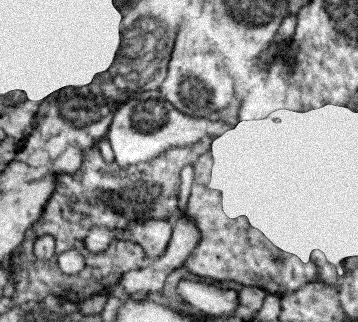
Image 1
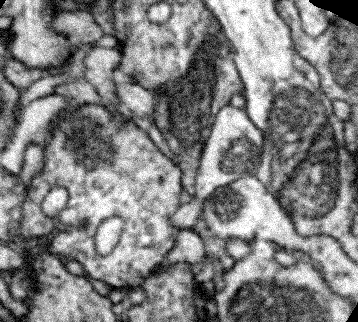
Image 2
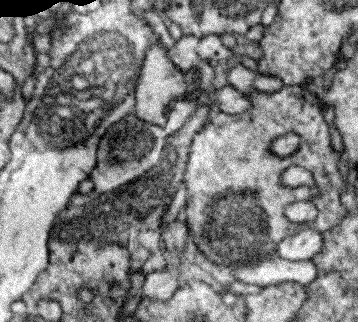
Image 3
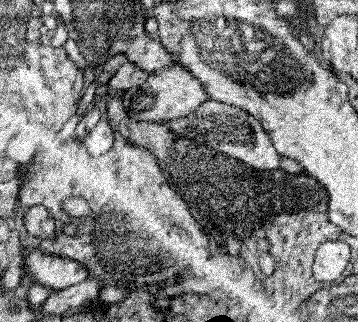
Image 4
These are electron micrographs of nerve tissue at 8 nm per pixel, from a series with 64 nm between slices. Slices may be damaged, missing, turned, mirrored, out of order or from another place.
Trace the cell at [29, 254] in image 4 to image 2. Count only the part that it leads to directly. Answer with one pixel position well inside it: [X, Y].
[32, 158]

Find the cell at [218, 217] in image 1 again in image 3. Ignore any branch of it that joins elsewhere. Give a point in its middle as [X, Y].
[236, 203]

